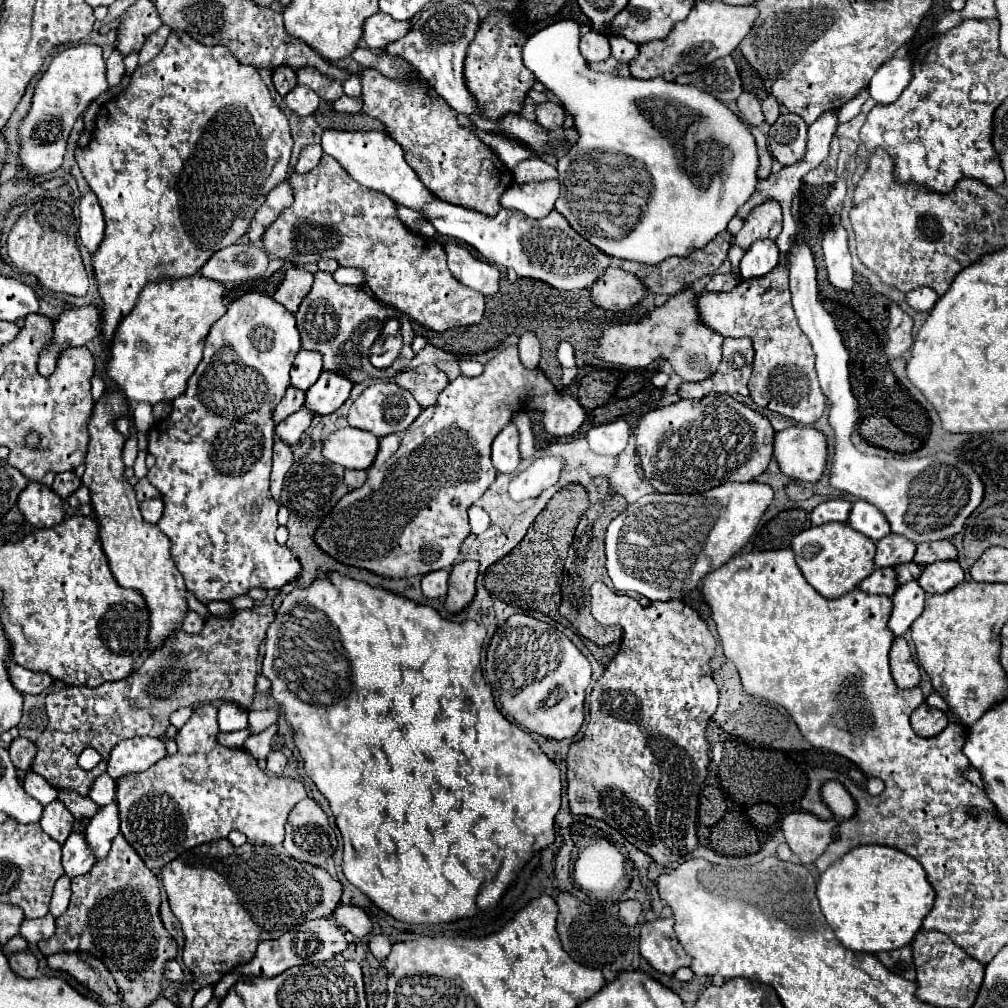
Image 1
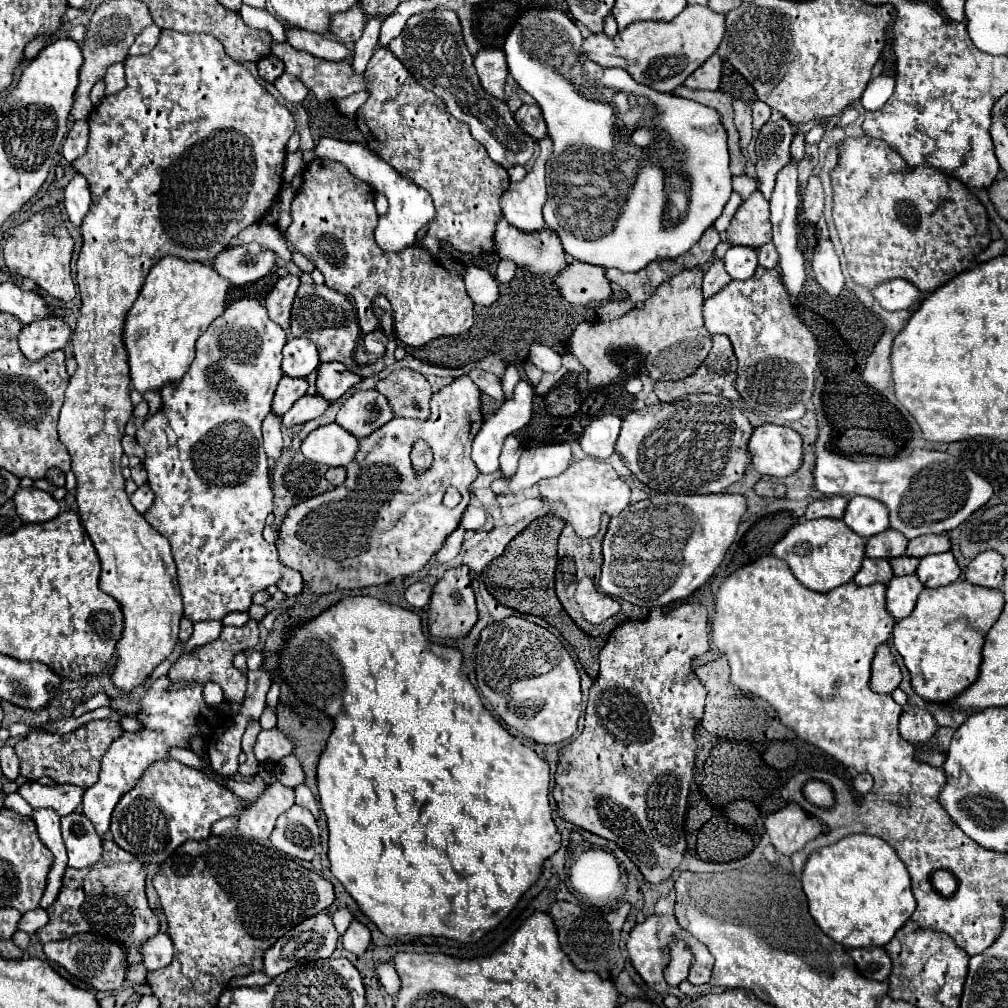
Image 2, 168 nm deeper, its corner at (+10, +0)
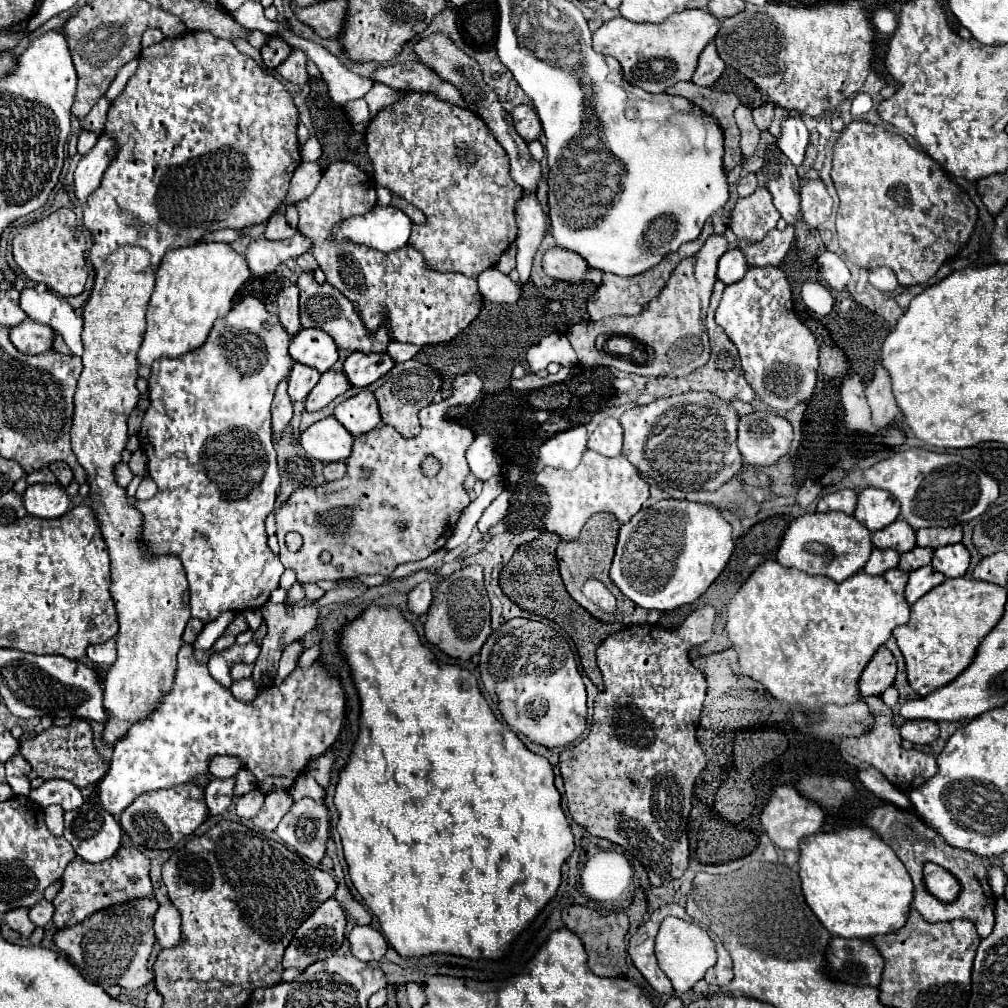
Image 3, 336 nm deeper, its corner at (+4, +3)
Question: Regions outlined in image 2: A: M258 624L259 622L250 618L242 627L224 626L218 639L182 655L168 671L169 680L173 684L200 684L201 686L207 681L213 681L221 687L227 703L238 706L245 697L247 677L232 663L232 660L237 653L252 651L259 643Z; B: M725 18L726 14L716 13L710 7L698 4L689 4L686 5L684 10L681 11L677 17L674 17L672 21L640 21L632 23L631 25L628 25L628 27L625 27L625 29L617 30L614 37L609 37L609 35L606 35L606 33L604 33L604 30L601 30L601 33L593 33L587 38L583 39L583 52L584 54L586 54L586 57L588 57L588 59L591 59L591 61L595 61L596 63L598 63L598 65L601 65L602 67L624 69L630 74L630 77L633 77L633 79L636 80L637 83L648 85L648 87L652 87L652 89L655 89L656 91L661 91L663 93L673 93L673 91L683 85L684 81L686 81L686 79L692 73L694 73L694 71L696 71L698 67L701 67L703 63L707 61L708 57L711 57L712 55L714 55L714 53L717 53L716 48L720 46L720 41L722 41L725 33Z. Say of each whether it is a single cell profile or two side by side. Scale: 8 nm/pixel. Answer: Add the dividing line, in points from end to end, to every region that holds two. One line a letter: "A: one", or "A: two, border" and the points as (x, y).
A: one
B: one

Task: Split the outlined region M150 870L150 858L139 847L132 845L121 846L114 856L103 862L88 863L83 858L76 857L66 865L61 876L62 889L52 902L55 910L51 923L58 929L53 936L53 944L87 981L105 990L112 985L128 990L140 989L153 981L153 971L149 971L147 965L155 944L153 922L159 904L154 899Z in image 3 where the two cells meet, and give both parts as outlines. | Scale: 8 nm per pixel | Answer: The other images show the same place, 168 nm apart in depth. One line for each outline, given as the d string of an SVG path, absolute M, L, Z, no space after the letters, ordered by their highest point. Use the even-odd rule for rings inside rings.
M121 846L119 850L103 862L88 863L76 857L70 861L63 872L62 889L54 898L54 914L51 923L58 929L71 928L89 918L94 912L109 909L115 905L125 905L137 899L154 899L153 885L149 872L151 860L139 847Z
M137 899L94 912L78 925L57 930L53 944L87 981L105 990L112 985L128 990L140 989L153 981L153 971L149 971L147 965L155 944L153 922L158 908L155 899Z

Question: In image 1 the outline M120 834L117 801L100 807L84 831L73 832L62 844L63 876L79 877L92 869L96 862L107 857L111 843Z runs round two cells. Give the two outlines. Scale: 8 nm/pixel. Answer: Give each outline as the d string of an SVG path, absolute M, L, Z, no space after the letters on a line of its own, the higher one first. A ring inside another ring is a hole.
M111 801L110 805L100 807L83 833L96 861L106 858L114 837L120 834L117 801Z
M82 830L70 833L62 844L61 852L61 865L65 877L85 875L97 862Z

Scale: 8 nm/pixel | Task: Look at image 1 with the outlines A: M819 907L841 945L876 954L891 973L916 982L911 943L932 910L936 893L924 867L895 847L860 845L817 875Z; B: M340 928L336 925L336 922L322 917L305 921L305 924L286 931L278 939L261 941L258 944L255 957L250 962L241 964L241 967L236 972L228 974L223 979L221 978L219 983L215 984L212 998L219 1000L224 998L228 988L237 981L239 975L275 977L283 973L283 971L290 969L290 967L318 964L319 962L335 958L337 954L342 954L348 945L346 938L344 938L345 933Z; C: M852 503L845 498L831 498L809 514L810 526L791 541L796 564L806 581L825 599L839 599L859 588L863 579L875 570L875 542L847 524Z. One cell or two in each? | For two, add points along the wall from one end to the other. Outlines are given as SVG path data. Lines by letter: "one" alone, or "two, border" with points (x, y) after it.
A: two, border (910, 946), (901, 946), (893, 950), (880, 951), (876, 954)
B: one
C: two, border (846, 523), (833, 521), (819, 525), (810, 525)

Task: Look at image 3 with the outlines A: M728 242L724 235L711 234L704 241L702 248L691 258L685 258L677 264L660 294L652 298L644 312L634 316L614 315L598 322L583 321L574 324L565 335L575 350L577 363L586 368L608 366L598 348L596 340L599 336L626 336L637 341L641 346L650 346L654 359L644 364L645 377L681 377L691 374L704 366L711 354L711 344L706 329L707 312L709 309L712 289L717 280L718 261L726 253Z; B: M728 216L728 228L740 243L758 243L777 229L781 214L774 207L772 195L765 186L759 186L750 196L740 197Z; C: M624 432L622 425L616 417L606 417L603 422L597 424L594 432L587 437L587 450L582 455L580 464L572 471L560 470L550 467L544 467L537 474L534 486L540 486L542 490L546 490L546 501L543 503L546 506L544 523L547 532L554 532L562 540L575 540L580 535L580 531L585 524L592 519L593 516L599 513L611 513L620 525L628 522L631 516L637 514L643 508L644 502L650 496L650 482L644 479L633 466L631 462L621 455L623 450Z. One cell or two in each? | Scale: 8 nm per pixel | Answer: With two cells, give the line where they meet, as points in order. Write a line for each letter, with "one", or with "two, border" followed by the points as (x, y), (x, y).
A: one
B: one
C: two, border (587, 449), (594, 449), (606, 456), (620, 455)

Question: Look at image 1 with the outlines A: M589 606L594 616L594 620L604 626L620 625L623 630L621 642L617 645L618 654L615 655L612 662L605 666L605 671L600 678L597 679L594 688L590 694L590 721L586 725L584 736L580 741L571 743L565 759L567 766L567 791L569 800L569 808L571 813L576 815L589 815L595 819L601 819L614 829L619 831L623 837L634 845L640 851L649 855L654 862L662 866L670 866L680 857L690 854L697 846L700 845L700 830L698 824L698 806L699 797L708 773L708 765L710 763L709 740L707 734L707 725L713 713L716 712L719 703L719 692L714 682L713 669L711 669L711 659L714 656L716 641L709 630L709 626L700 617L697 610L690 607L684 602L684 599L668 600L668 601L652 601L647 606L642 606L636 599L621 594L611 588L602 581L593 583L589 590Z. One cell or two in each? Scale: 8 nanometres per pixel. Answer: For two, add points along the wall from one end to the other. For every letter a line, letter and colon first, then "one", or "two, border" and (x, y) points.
A: one

